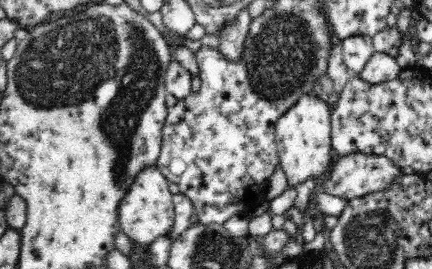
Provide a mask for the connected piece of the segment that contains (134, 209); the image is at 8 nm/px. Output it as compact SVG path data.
M157 167L145 168L145 170L136 176L136 182L128 191L123 203L119 208L120 230L128 236L132 244L139 248L149 248L152 243L162 238L170 236L174 232L174 202L172 202L172 192L168 189L169 181Z

